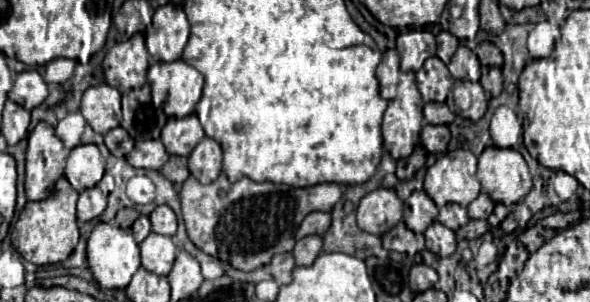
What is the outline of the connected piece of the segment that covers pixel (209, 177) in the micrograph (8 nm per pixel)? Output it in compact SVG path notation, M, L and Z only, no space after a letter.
M204 137L188 157L188 169L200 183L212 183L222 171L222 149L220 145Z

